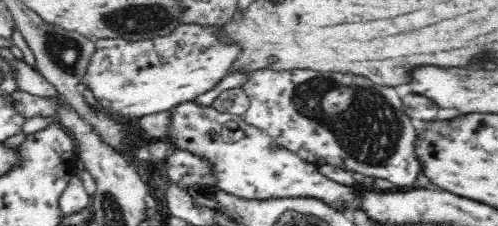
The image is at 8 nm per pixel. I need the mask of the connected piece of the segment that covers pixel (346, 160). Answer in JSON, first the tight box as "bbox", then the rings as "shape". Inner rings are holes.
{"bbox":[242,70,419,188],"shape":[[[259,70],[242,88],[250,101],[243,115],[245,122],[266,132],[277,144],[295,152],[306,162],[318,168],[329,164],[365,177],[389,180],[396,188],[411,186],[419,177],[419,162],[413,154],[413,140],[417,130],[413,127],[412,118],[403,112],[401,98],[393,88],[377,86],[361,76],[321,74],[315,70]]]}

